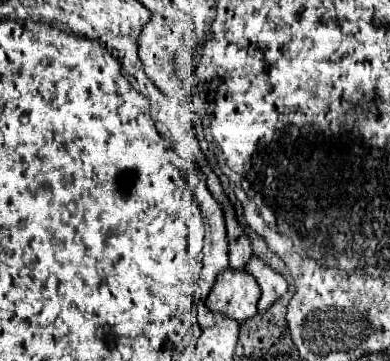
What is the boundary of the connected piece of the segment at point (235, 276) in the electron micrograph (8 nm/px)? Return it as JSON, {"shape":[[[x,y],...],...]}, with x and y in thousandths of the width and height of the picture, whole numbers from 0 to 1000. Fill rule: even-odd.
{"shape":[[[577,748],[556,770],[556,787],[546,792],[526,848],[541,864],[562,864],[618,898],[659,870],[659,837],[664,792],[654,787],[654,776],[644,776],[633,753]]]}

